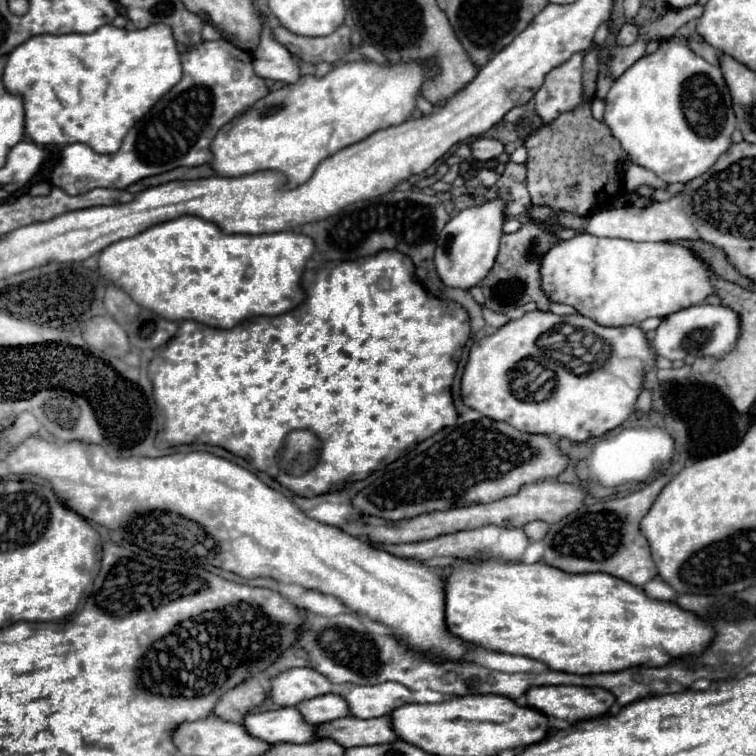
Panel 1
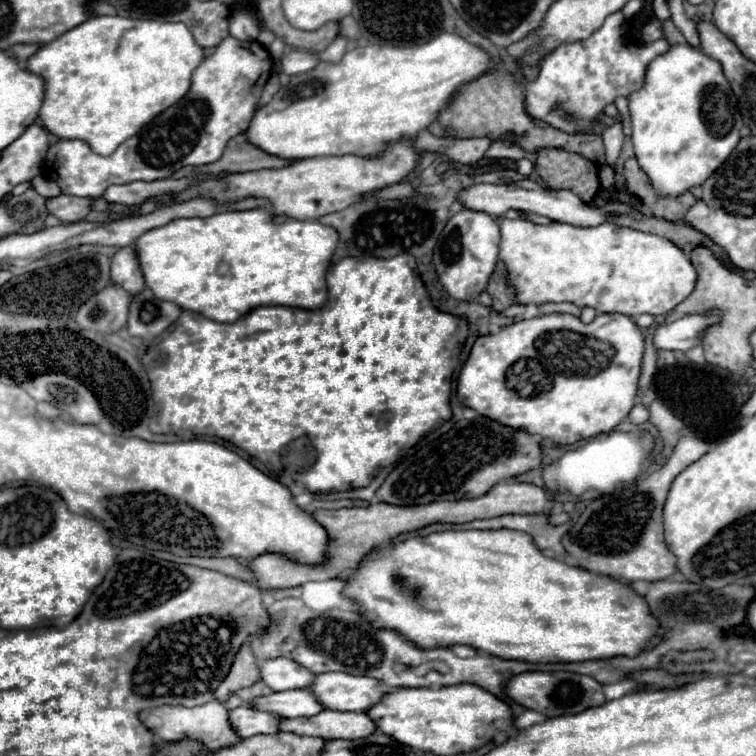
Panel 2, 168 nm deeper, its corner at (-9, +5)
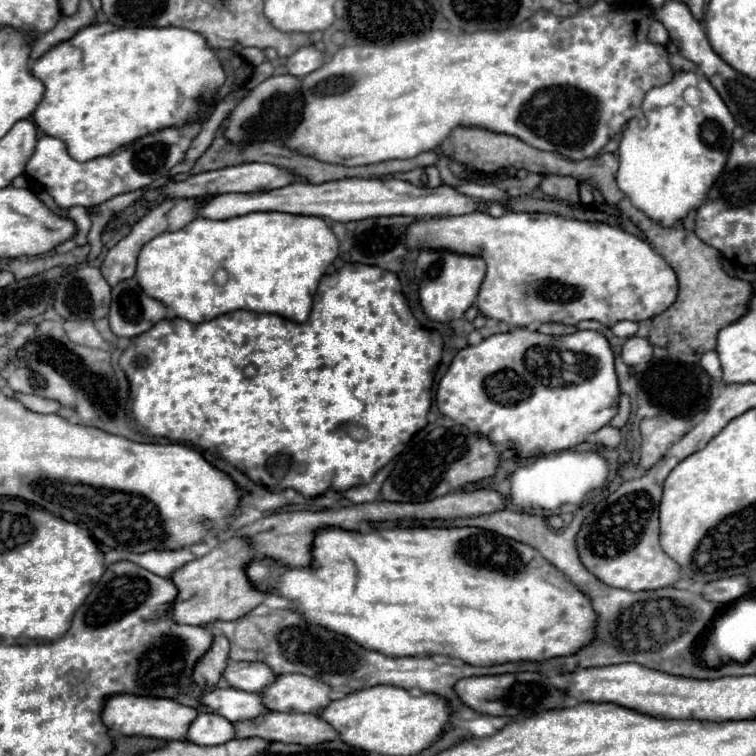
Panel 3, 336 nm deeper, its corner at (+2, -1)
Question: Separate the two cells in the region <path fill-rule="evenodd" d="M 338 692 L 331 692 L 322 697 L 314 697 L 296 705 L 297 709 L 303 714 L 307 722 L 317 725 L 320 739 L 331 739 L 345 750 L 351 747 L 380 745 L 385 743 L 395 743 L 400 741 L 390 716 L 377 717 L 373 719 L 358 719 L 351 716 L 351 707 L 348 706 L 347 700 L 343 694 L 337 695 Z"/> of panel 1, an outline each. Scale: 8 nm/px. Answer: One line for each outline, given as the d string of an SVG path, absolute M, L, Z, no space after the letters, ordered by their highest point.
M331 692L322 697L314 697L296 705L307 722L319 726L322 723L331 723L337 719L343 719L351 715L351 707L343 694Z
M348 715L331 723L322 723L317 730L320 739L331 739L345 747L345 750L400 741L390 716L358 719Z

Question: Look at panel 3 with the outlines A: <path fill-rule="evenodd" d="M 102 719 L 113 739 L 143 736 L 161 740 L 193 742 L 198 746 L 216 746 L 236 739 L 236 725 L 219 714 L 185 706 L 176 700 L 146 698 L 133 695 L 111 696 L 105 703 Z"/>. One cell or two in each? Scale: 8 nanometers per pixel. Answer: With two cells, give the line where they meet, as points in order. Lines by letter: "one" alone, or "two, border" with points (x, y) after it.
A: two, border (201, 709), (187, 730), (188, 740)

